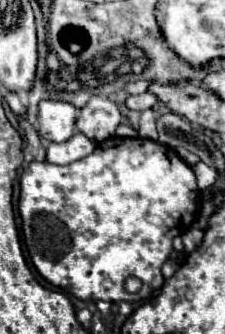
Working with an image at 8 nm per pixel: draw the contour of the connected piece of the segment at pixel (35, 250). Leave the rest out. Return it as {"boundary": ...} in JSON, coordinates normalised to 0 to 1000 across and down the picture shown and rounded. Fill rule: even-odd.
{"boundary":[[[489,413],[400,467],[311,497],[142,485],[89,527],[80,629],[133,772],[222,850],[373,904],[631,904],[658,898],[684,868],[720,862],[720,790],[764,754],[773,707],[836,683],[836,635],[844,671],[871,659],[880,581],[853,503],[773,449],[640,413]],[[578,826],[631,838],[631,862],[604,880],[569,880],[551,862]]]}

